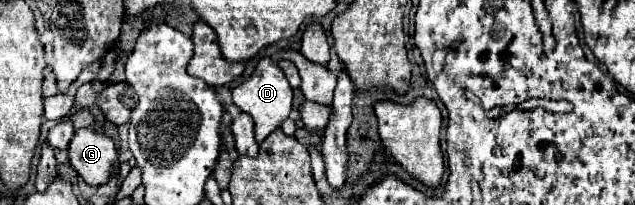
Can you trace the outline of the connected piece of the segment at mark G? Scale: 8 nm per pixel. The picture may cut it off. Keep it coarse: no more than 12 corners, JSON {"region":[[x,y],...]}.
{"region":[[78,129],[70,165],[92,187],[110,181],[118,151],[108,135]]}

